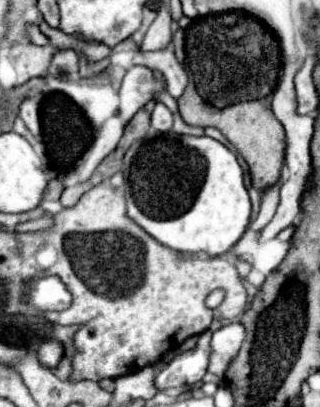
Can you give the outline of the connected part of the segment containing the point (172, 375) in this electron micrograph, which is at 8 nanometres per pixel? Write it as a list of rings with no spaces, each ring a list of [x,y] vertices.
[[[203,331],[193,349],[175,355],[167,363],[161,361],[155,363],[155,367],[159,367],[159,373],[153,381],[155,389],[163,391],[171,387],[199,383],[209,367],[209,357],[211,357],[211,331]]]

